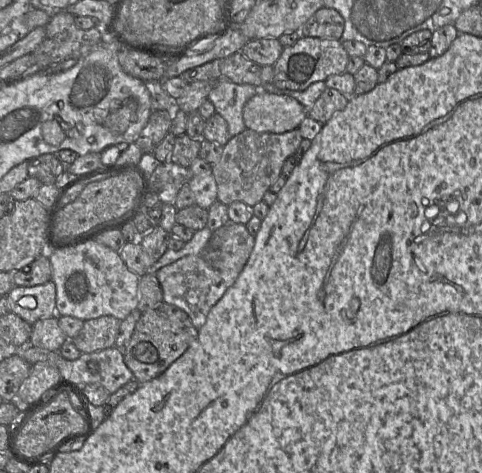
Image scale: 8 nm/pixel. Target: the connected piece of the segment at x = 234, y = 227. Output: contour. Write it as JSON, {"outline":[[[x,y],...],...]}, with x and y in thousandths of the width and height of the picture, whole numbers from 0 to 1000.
{"outline":[[[475,463],[469,474],[442,488],[413,535],[380,543],[322,577],[336,611],[338,638],[380,655],[394,670],[402,691],[415,696],[440,649],[494,590],[519,543],[527,514],[529,501],[515,490],[506,474]]]}

